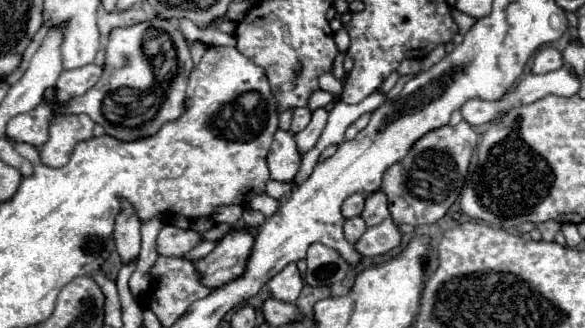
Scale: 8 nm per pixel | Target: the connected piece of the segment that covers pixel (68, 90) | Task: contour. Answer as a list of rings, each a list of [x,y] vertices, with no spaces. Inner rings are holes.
[[[88,64],[82,68],[62,72],[56,82],[58,98],[66,100],[66,98],[82,96],[86,90],[90,90],[100,80],[102,72],[104,72],[104,66],[96,66],[96,64]]]

